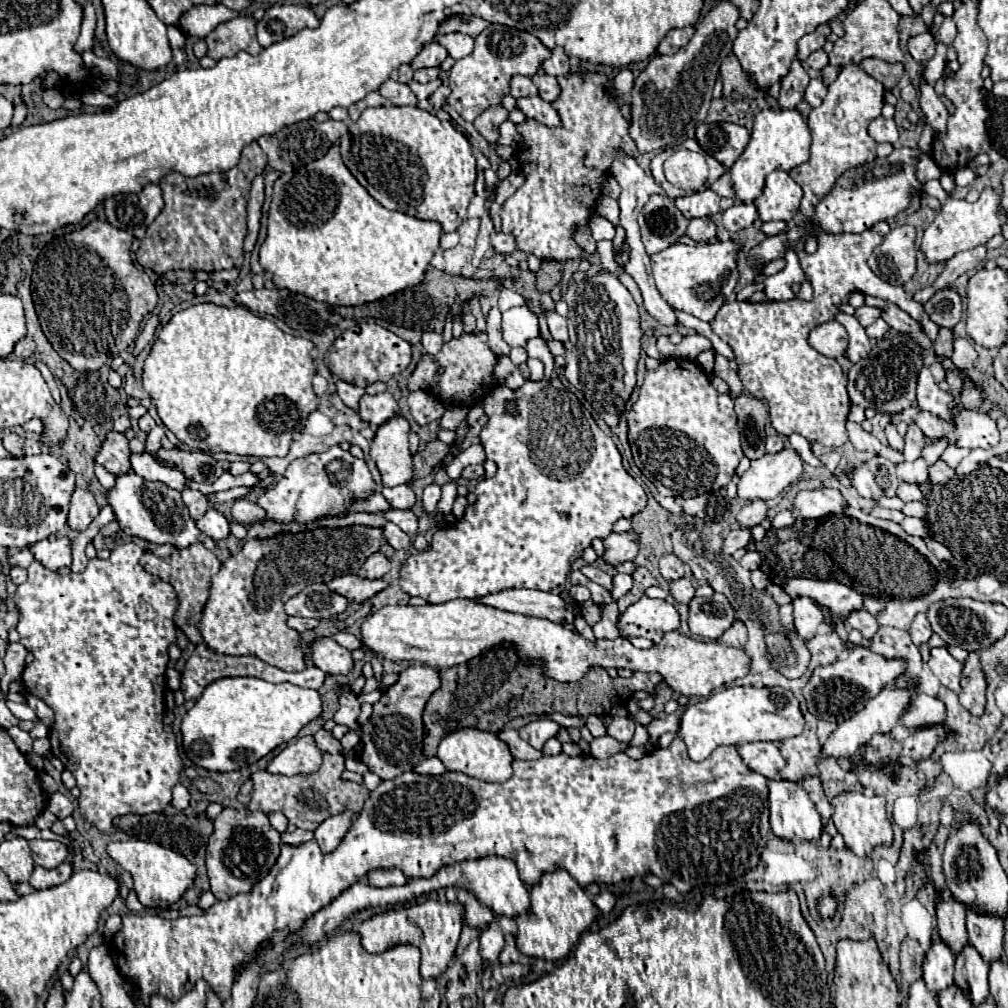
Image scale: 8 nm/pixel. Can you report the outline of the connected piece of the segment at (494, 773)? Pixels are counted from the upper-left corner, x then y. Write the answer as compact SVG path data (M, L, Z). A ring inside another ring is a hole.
M463 727L463 729L455 729L455 731L447 733L439 743L437 757L443 761L443 765L449 771L459 771L459 773L477 777L481 781L499 783L513 775L513 771L511 771L513 755L509 753L509 747L495 733L481 731L475 727Z

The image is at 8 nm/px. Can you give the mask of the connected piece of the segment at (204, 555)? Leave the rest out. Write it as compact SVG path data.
M195 543L191 547L185 547L185 549L177 549L173 555L169 557L157 557L153 555L151 551L145 551L143 557L141 557L141 567L151 573L151 575L159 575L163 581L167 581L169 585L173 585L175 593L177 593L177 611L175 611L175 625L189 637L191 643L199 645L203 643L201 641L201 635L197 631L197 623L201 619L201 611L205 607L205 601L209 597L209 585L211 585L211 575L215 575L221 567L219 559L207 551L203 547L203 543Z

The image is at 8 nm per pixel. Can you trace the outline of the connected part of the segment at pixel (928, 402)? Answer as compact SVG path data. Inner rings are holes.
M929 367L921 369L919 381L917 381L917 403L919 403L919 409L931 411L933 415L951 423L949 409L953 405L953 397L951 393L945 393L939 389L939 385L933 381Z

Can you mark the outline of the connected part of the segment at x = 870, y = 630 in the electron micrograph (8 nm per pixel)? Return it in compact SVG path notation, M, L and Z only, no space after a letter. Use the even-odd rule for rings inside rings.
M859 609L859 611L849 613L849 615L845 617L845 621L847 621L853 629L859 629L865 639L871 639L871 637L875 635L875 631L877 631L877 621L875 621L875 617L873 617L869 611L865 611L865 609Z

